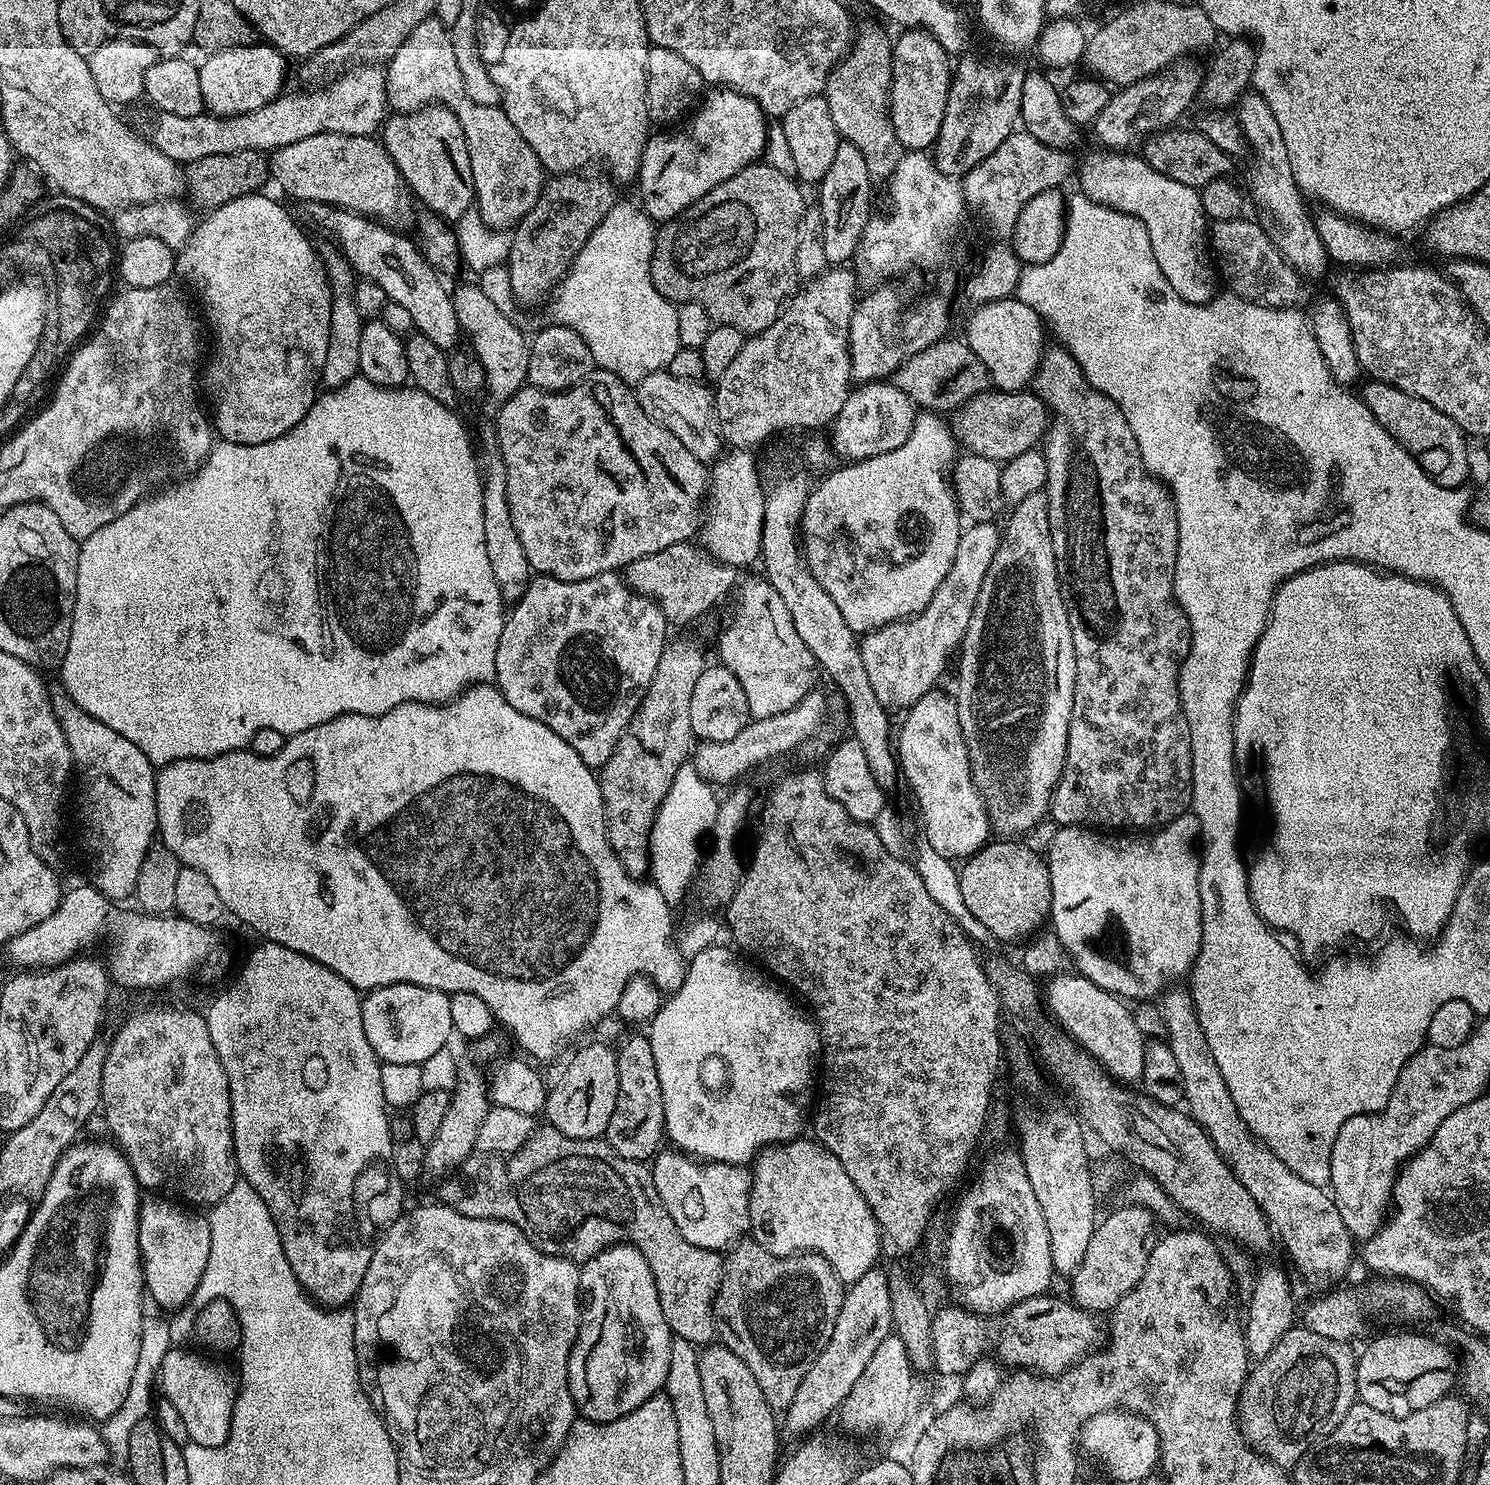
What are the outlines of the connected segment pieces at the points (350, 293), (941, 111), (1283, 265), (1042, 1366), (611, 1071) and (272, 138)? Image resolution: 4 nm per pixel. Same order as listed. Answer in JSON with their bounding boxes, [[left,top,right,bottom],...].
[[320,247,366,389],[892,28,954,152],[1210,220,1302,308],[995,1295,1102,1378],[543,1044,618,1140],[152,66,389,166]]

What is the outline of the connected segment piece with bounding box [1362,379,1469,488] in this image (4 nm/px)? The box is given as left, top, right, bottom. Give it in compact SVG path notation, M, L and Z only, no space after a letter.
M1369 379L1362 391L1364 405L1370 414L1422 466L1426 475L1443 488L1462 488L1468 480L1468 444L1466 434L1453 420L1446 418L1442 410L1430 406L1422 398L1414 398L1414 394L1406 394L1394 386L1381 380Z

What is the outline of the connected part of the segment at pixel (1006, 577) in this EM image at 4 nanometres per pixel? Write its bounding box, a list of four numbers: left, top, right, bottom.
[954,491,1076,838]

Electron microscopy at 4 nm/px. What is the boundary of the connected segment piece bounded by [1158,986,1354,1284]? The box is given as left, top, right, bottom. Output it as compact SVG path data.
M1180 986L1169 987L1158 1003L1162 1022L1166 1022L1166 1042L1178 1061L1183 1103L1188 1115L1200 1123L1218 1154L1232 1167L1232 1173L1246 1190L1250 1190L1250 1198L1258 1202L1275 1239L1284 1243L1297 1270L1312 1284L1328 1284L1331 1280L1342 1279L1352 1264L1354 1238L1348 1232L1346 1222L1342 1222L1335 1200L1325 1189L1306 1182L1306 1178L1298 1178L1298 1174L1294 1174L1294 1170L1290 1170L1290 1166L1286 1166L1286 1162L1282 1162L1282 1158L1278 1158L1278 1154L1274 1154L1274 1150L1266 1147L1263 1140L1246 1126L1234 1106L1234 1098L1230 1098L1230 1090L1226 1090L1222 1070L1218 1070L1218 1062L1214 1062L1214 1054L1210 1054L1191 991L1187 987L1176 987Z

